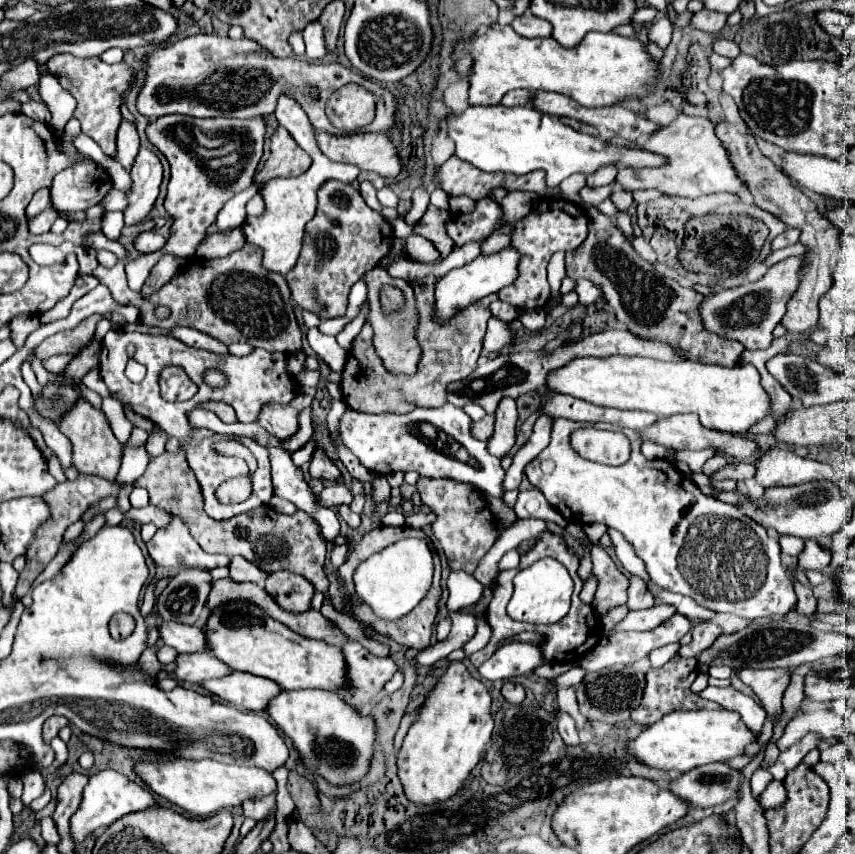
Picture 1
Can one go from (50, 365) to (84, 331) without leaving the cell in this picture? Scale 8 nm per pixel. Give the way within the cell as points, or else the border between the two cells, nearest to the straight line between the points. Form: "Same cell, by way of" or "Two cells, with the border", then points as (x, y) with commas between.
Two cells, with the border (43, 361), (46, 361), (48, 358), (51, 358), (55, 355), (75, 355)

